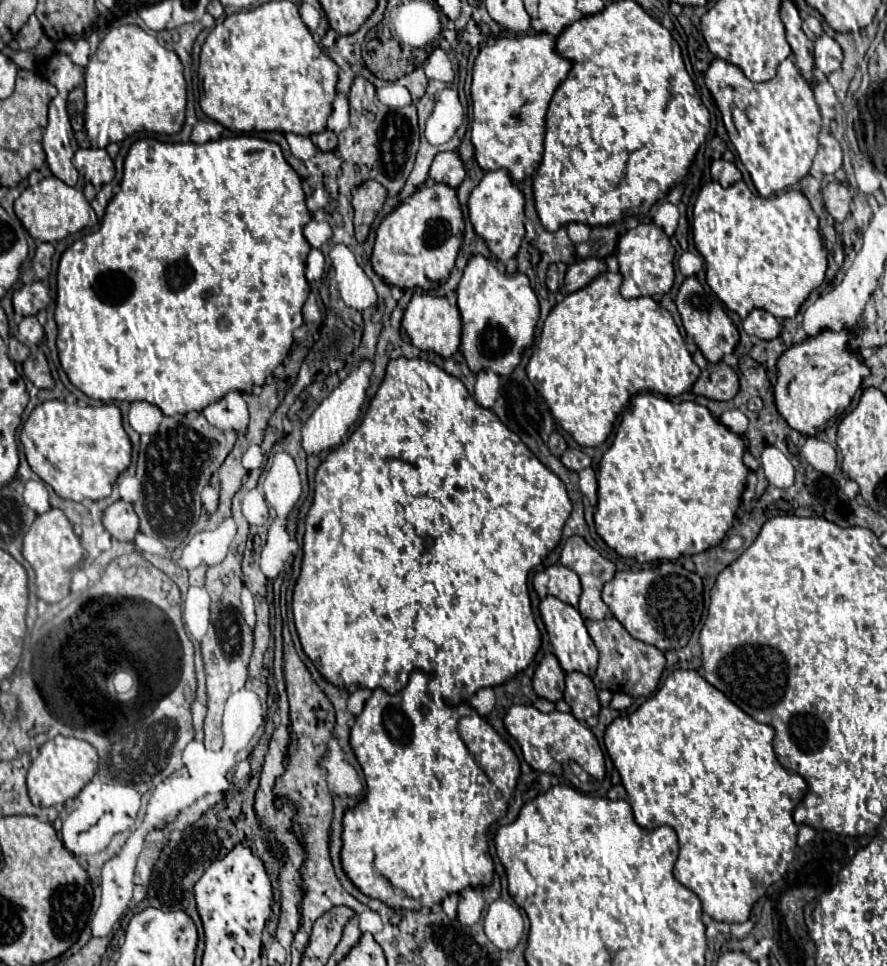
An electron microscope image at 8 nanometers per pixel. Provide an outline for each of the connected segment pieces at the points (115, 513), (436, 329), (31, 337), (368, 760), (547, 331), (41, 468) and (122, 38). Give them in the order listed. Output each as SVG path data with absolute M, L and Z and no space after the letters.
M116 501L104 511L104 527L118 541L134 541L138 533L138 515L132 503Z
M414 293L402 319L402 335L408 343L412 343L422 351L434 351L442 357L452 357L460 347L460 331L462 331L462 321L456 305L452 305L446 297Z
M24 317L18 325L18 333L16 333L16 339L24 345L38 345L44 337L44 329L42 325L38 323L36 317Z
M412 671L408 685L398 693L388 693L384 689L374 689L372 697L366 701L364 711L356 717L356 723L350 733L350 745L362 765L368 795L354 811L344 815L344 847L342 847L342 865L354 885L374 897L384 901L390 907L400 907L400 893L410 899L416 899L422 907L432 907L440 903L450 893L460 893L464 887L482 887L492 881L494 861L488 853L486 831L488 827L504 815L504 799L496 793L492 781L488 781L486 805L480 811L454 811L456 805L442 801L438 791L438 781L430 775L430 769L424 765L422 753L418 749L418 739L424 739L426 729L422 727L454 727L454 705L448 705L442 695L434 693L436 677L424 671Z
M606 271L584 289L566 295L566 299L560 301L546 317L540 341L526 367L528 379L548 403L558 425L582 447L596 447L608 439L618 413L632 395L650 391L678 397L692 389L700 375L700 367L692 361L672 315L652 297L624 299L620 295L620 285L622 275Z
M44 401L26 419L20 441L32 471L44 479L56 495L70 501L110 497L112 485L132 461L132 443L122 427L116 405L70 405Z
M120 25L112 29L90 55L84 71L86 113L84 129L92 147L120 143L136 131L178 133L184 125L186 83L184 67L174 51L158 43L138 25Z

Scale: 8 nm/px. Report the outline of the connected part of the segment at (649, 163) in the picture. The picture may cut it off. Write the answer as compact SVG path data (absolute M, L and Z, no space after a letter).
M614 1L614 3L608 3L602 13L584 17L584 19L572 23L570 27L566 27L564 33L558 37L558 51L562 57L570 59L574 65L572 65L566 81L556 89L556 93L550 101L548 115L546 115L544 157L542 157L542 163L534 175L536 211L538 211L538 217L544 225L544 229L556 231L568 223L584 223L588 227L600 227L600 225L612 225L614 221L618 221L620 217L626 217L626 215L648 213L658 199L666 197L666 193L686 177L688 167L690 167L698 147L704 143L704 139L710 131L710 113L704 107L702 99L698 97L696 87L684 67L680 45L672 39L670 31L666 27L662 27L656 19L652 19L636 1Z

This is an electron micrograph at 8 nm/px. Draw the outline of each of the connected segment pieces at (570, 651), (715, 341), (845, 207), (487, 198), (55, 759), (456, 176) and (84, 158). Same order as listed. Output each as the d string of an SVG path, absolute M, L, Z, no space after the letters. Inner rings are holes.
M544 597L542 599L540 615L542 615L542 621L546 625L550 643L552 643L552 653L558 657L562 669L564 671L580 671L580 673L592 677L596 673L596 667L598 667L598 651L596 651L592 637L586 631L582 615L572 605L564 603L556 597Z
M688 277L682 283L682 287L678 291L678 297L676 297L676 307L678 307L680 315L682 315L682 325L684 325L686 333L688 333L688 337L692 337L696 341L698 349L704 353L704 357L708 361L718 363L718 361L722 361L724 355L734 353L734 349L738 345L738 337L740 337L738 329L734 327L734 323L726 315L720 299L714 293L706 291L696 277Z
M830 183L822 189L822 197L824 197L824 207L828 211L828 215L840 223L846 219L846 215L850 213L850 191L844 183Z
M506 169L486 171L482 181L474 187L470 201L470 221L474 231L488 243L490 251L496 255L500 263L506 263L510 257L516 255L520 243L524 239L524 193L518 183L512 181Z
M56 735L54 739L46 741L40 747L40 755L32 761L32 767L28 771L28 791L34 805L40 807L54 807L64 805L68 799L74 799L80 789L94 777L98 769L98 753L96 749L80 741L76 737L64 737Z
M444 151L434 157L434 163L430 167L432 181L458 187L464 177L466 177L466 169L458 151Z
M92 147L78 149L72 163L78 169L78 173L86 181L90 181L96 189L100 189L102 185L114 179L114 163L106 153L106 149L92 149Z

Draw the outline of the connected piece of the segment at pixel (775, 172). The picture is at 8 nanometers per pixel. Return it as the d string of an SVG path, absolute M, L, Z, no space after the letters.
M714 59L704 73L704 83L722 113L728 137L736 147L742 165L748 169L754 187L762 197L770 197L808 175L818 151L822 119L808 81L790 59L782 61L776 77L766 83L754 83L740 67L724 59Z

